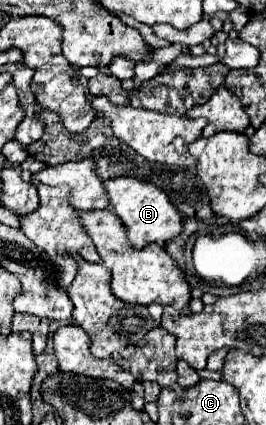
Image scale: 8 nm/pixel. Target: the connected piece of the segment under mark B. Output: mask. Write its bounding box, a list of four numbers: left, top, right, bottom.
[104,178,184,250]

